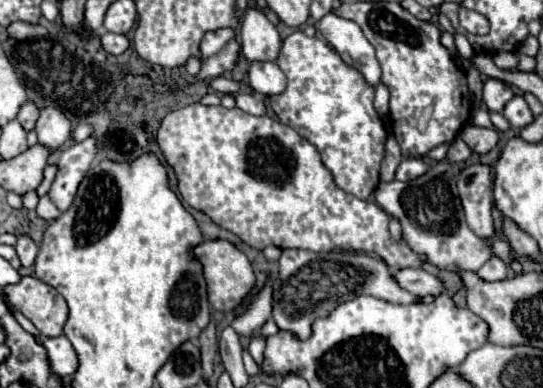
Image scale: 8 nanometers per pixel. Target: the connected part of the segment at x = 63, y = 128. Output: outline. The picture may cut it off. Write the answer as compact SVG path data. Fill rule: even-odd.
M44 108L40 112L40 118L36 122L36 134L38 134L38 144L46 146L48 152L58 150L68 138L70 138L72 126L68 120L64 120L64 112L58 108Z

